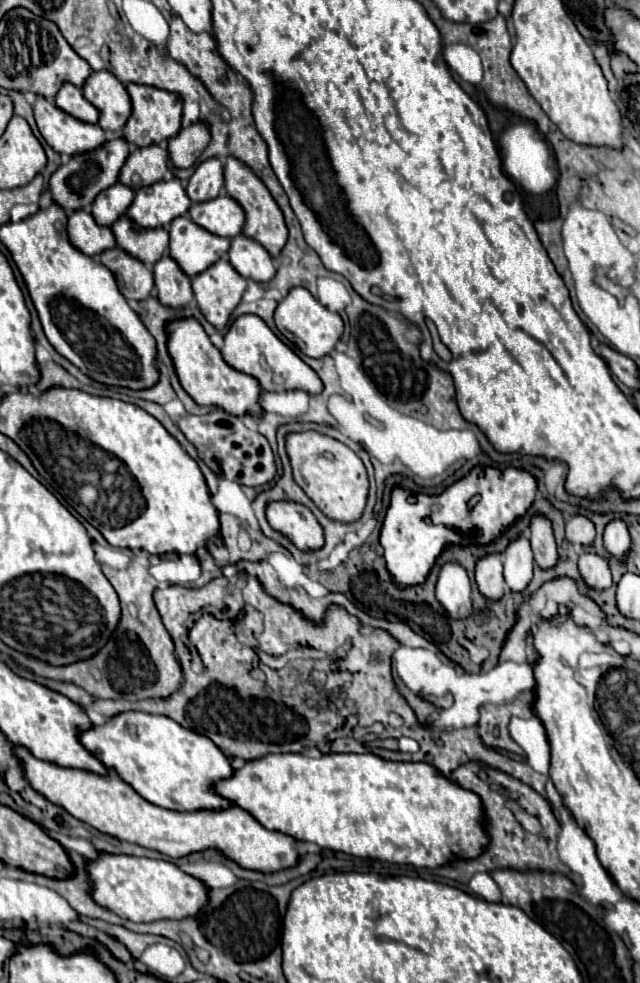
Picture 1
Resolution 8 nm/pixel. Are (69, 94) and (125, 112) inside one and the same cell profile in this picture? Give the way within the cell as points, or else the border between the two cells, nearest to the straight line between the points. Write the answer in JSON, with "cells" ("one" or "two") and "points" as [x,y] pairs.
{"cells":"two","points":[[81,89],[83,96],[99,111],[98,123]]}

